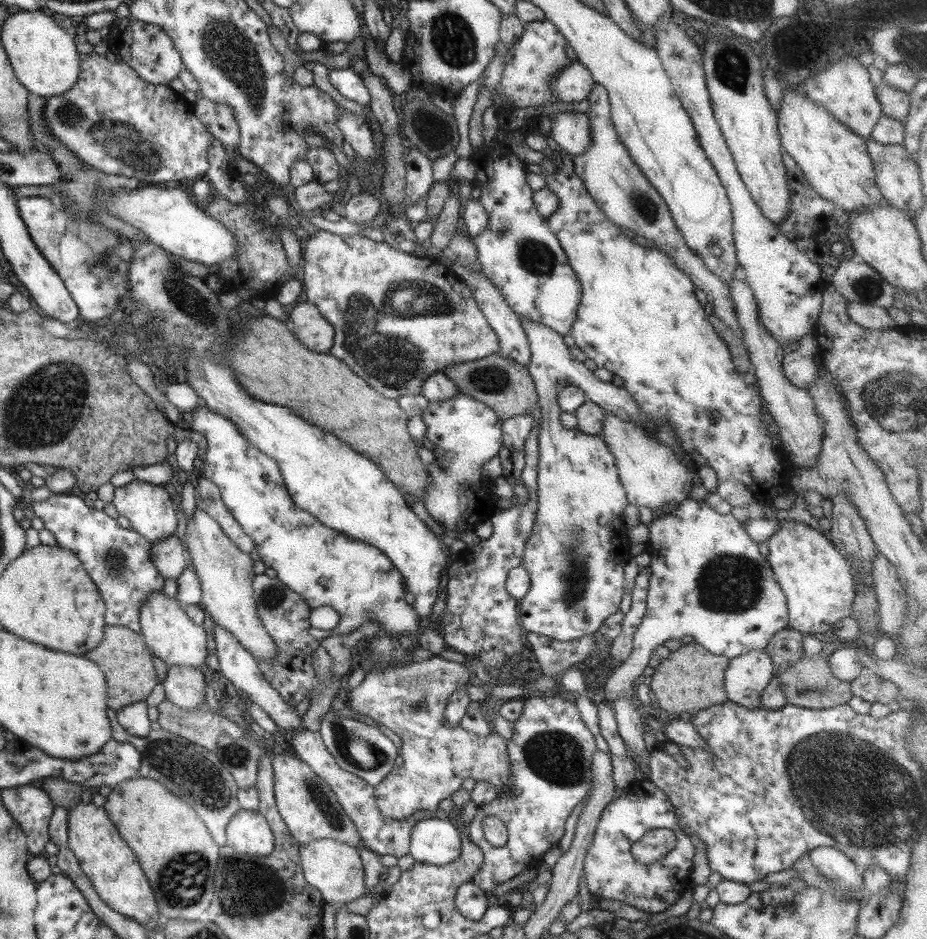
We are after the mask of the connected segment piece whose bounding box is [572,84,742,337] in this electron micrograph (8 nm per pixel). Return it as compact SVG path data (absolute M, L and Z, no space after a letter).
M595 84L588 101L591 107L586 114L590 118L591 144L589 144L587 152L572 157L575 174L583 181L584 187L587 188L596 204L606 213L608 219L619 227L629 228L634 230L638 236L650 239L656 245L656 249L668 255L676 267L690 277L695 288L706 292L714 314L734 334L742 337L742 328L738 325L738 317L736 317L734 303L730 296L730 286L724 280L720 280L712 270L708 270L708 266L688 249L684 243L684 236L680 234L680 230L670 214L668 205L648 181L648 178L644 177L640 168L632 161L632 157L628 155L629 151L614 129L609 94L604 86Z

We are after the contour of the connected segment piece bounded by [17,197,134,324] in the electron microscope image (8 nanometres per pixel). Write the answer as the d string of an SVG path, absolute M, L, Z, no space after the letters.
M20 197L17 204L31 240L64 281L79 308L80 320L87 324L110 316L128 296L128 265L134 255L133 242L120 238L116 231L106 230L100 223L74 220L56 200Z

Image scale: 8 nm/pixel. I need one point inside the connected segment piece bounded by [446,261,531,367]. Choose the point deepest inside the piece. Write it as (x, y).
(514, 344)

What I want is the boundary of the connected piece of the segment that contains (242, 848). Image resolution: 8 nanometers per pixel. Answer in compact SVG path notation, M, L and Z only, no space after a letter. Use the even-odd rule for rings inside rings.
M240 809L226 829L227 845L245 856L264 856L274 851L275 838L268 821L258 811Z

